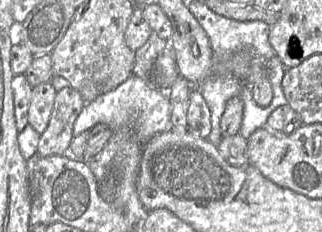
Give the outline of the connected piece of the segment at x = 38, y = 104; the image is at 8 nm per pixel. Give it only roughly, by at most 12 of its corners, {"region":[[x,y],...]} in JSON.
{"region":[[50,81],[32,89],[28,124],[40,135],[56,93]]}

